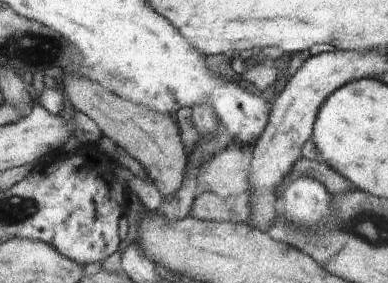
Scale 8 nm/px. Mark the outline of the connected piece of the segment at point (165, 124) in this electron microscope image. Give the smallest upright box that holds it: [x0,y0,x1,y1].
[62,75,189,199]

